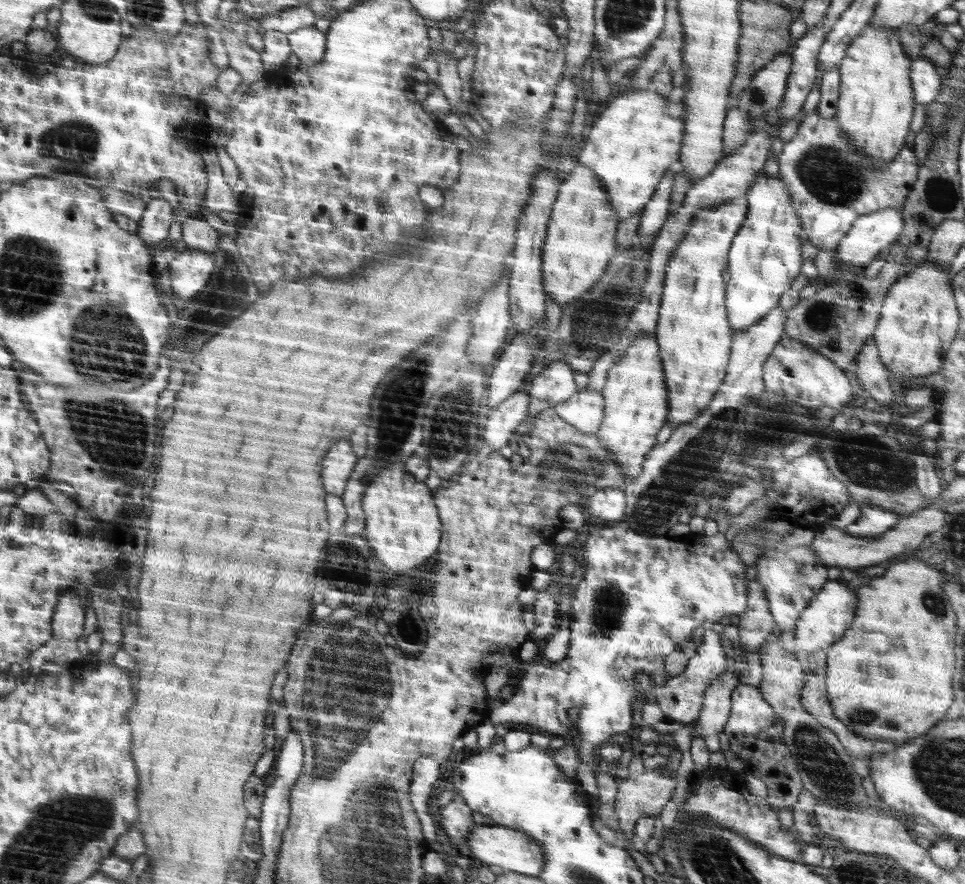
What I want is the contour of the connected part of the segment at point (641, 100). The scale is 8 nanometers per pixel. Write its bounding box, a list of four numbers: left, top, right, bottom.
[578,83,687,221]

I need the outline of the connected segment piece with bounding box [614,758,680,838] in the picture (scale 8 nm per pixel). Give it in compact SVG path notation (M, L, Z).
M678 758L673 760L673 764L670 764L670 767L655 766L654 769L644 770L644 774L630 774L627 778L619 780L618 794L614 800L614 807L618 816L620 832L624 832L626 838L634 836L635 822L638 822L640 817L656 817L664 810L666 803L670 801L670 797L674 793L674 787L678 785L676 767L679 761Z

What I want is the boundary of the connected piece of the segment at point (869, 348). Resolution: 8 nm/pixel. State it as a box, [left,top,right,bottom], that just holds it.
[855,336,894,408]

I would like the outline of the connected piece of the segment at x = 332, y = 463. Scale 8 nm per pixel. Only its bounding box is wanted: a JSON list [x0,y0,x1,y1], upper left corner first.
[324,438,358,497]

